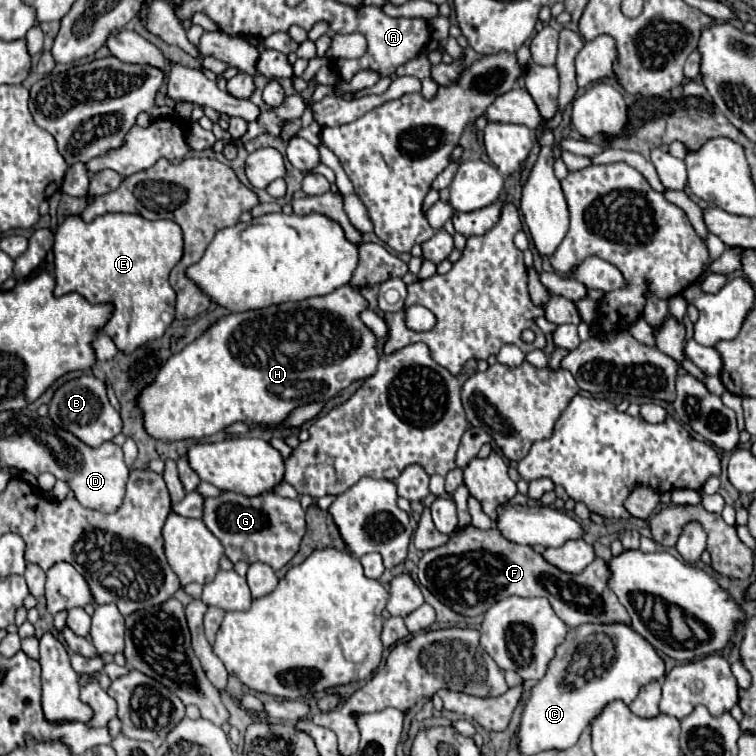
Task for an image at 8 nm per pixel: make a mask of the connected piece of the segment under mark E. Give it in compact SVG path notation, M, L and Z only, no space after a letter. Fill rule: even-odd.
M105 213L95 217L91 223L83 221L81 215L69 215L55 231L55 295L61 297L65 293L79 293L89 303L113 303L115 315L103 327L119 351L131 353L139 345L159 339L165 329L171 325L175 315L175 291L169 285L169 273L175 263L183 255L183 233L177 223L171 221L149 221L141 215L131 213Z

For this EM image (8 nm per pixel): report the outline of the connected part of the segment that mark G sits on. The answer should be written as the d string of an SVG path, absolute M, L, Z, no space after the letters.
M223 491L219 497L205 497L203 523L223 543L225 555L237 563L267 563L275 571L285 567L295 553L305 531L305 511L297 499L285 499L275 493L263 493L259 497L245 497L239 493Z

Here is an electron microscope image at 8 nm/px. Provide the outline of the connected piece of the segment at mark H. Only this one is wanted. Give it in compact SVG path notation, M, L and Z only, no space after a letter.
M343 285L323 297L225 315L195 343L171 355L155 381L137 395L135 405L143 411L145 431L159 441L201 439L237 421L247 425L281 423L299 405L333 399L355 379L367 379L377 369L377 337L359 321L363 309L367 309L367 301L361 293Z

